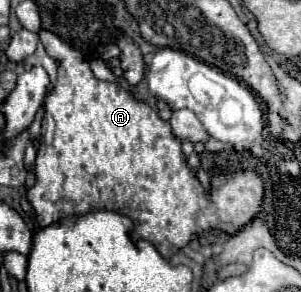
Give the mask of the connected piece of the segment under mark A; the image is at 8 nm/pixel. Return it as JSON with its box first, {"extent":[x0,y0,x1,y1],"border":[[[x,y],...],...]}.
{"extent":[28,30,264,258],"border":[[[40,30],[38,32],[40,40],[44,42],[46,46],[46,52],[52,56],[52,58],[58,58],[60,64],[58,64],[58,80],[54,84],[54,90],[48,94],[46,98],[46,114],[44,122],[42,122],[41,143],[38,146],[38,156],[36,156],[36,184],[28,190],[28,200],[30,204],[34,206],[36,210],[36,220],[38,220],[38,226],[40,228],[46,228],[50,224],[56,224],[58,220],[66,218],[66,216],[82,216],[82,214],[88,214],[88,212],[96,212],[96,210],[110,210],[110,212],[118,212],[118,214],[124,214],[128,216],[132,222],[134,222],[134,238],[136,240],[148,240],[150,244],[154,244],[154,248],[164,256],[164,258],[170,258],[174,256],[180,248],[188,246],[190,240],[204,232],[204,230],[210,230],[210,228],[216,228],[216,230],[222,230],[222,232],[228,232],[228,234],[236,234],[244,224],[248,224],[258,212],[260,212],[260,206],[262,206],[262,198],[264,198],[264,182],[260,178],[260,174],[256,170],[238,170],[238,172],[230,172],[230,174],[222,174],[222,172],[212,172],[210,176],[210,188],[204,188],[198,180],[196,180],[196,174],[192,172],[192,168],[188,166],[184,154],[182,154],[182,142],[180,140],[174,140],[174,134],[170,132],[170,124],[166,120],[162,120],[158,116],[158,112],[144,100],[138,100],[132,92],[124,90],[120,84],[114,84],[114,82],[106,82],[106,80],[98,80],[94,76],[94,72],[90,70],[90,62],[84,58],[84,54],[80,50],[74,50],[70,48],[68,44],[64,44],[56,34],[52,32],[46,32],[46,30]]]}

